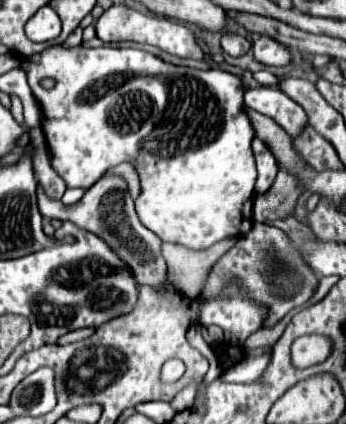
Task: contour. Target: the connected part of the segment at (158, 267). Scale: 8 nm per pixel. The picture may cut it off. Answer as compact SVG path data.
M104 176L72 206L64 206L58 200L50 200L42 188L38 188L38 208L42 216L58 218L62 222L72 222L82 230L100 236L114 254L130 268L138 284L150 284L162 288L166 278L166 260L162 256L162 240L150 232L134 212L134 200L128 194L128 186L120 176Z

